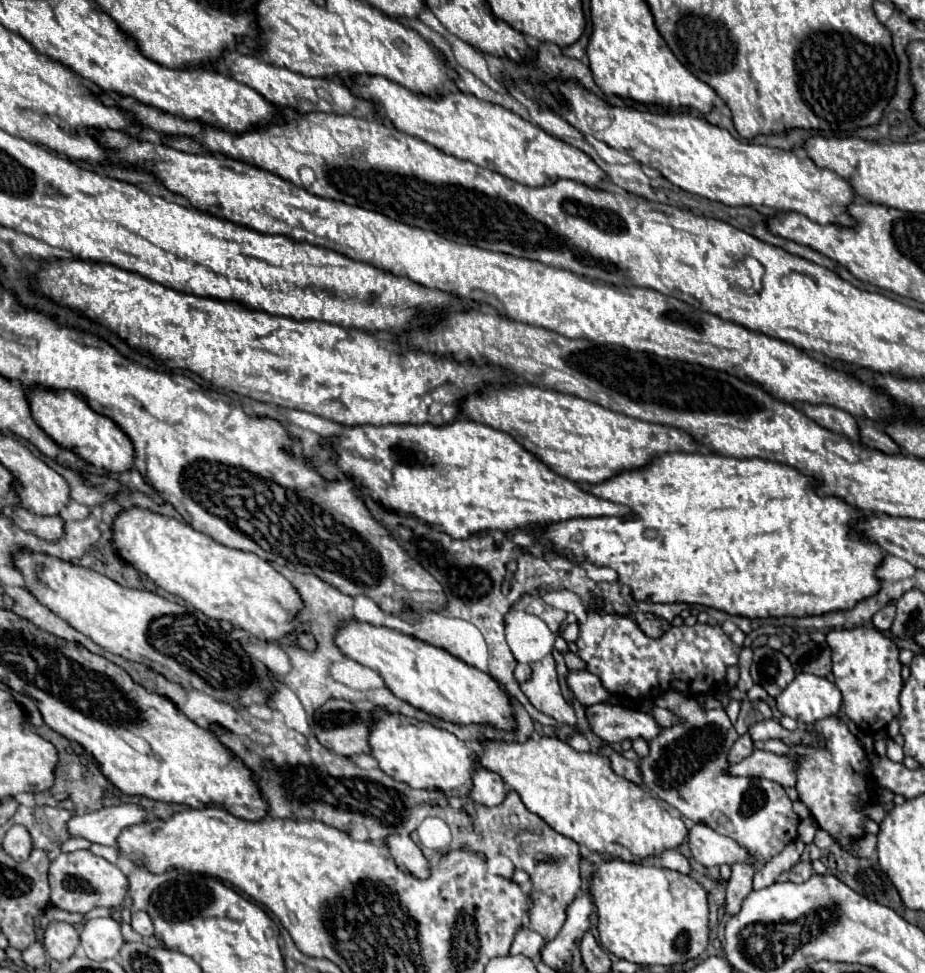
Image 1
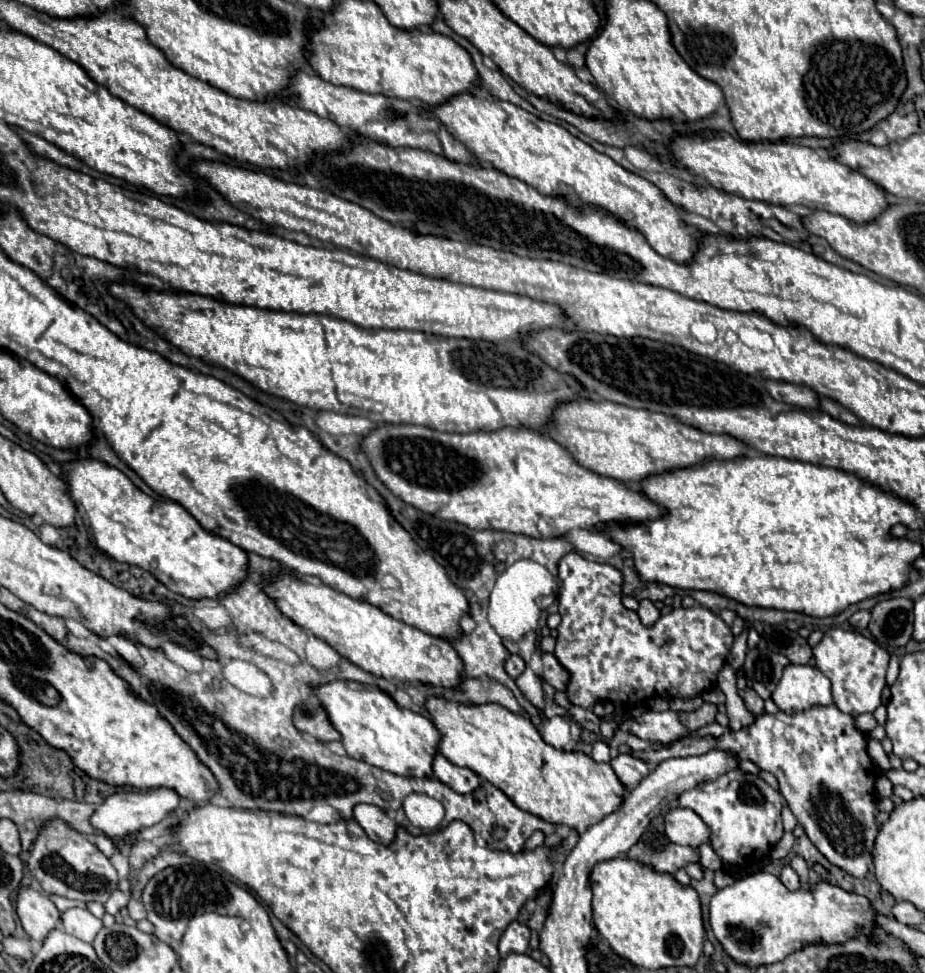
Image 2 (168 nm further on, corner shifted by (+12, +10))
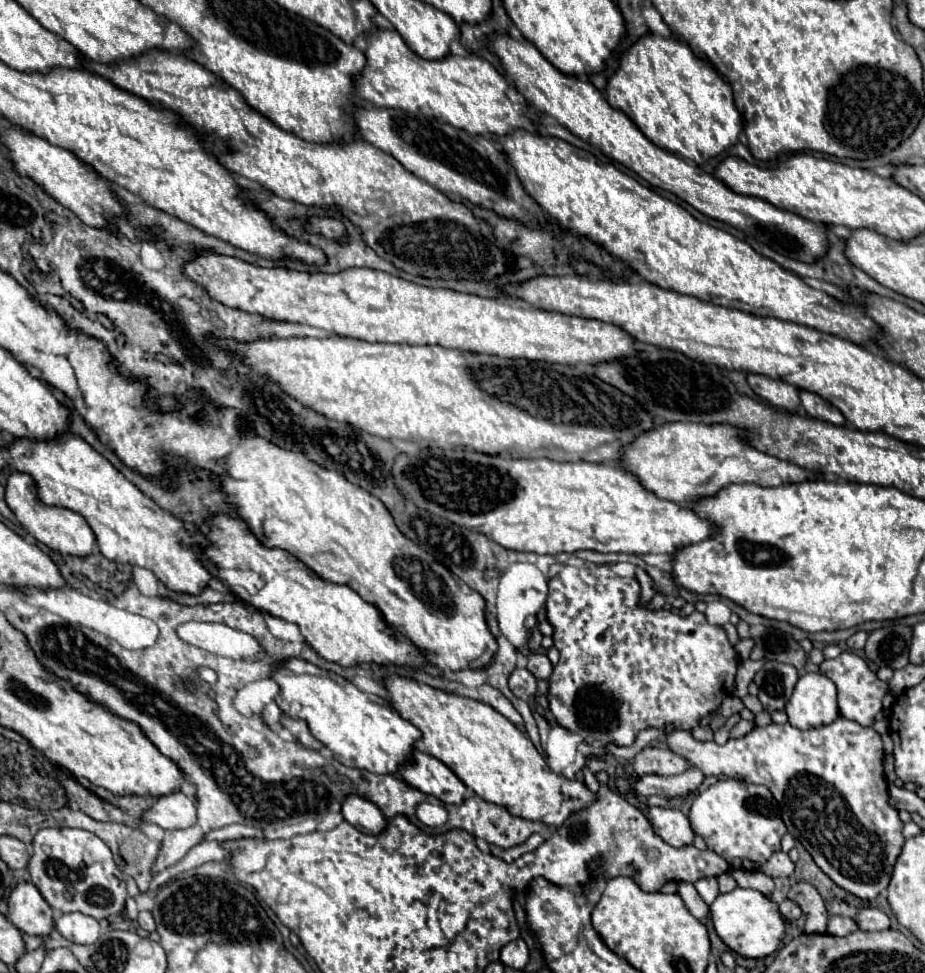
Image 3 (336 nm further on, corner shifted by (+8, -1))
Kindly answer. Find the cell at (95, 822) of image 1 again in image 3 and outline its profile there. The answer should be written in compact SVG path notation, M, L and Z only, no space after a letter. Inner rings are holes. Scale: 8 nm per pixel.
M181 791L163 795L149 811L145 811L143 821L155 823L163 829L187 829L197 821L195 801Z

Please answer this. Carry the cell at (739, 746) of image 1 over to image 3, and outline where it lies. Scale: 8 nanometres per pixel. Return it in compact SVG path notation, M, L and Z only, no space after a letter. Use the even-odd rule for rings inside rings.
M647 747L633 759L637 775L679 775L689 769L689 763L667 747Z

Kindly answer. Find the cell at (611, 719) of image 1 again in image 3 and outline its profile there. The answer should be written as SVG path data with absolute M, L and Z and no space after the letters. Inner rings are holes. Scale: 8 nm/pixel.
M845 717L807 731L795 729L789 723L771 723L769 727L755 727L741 739L729 739L725 745L717 745L715 741L699 743L689 731L673 731L667 735L667 745L693 767L701 769L705 777L739 777L747 783L765 785L783 807L781 815L787 831L801 841L819 869L841 889L865 901L873 901L883 889L887 889L893 863L901 853L905 837L901 833L903 821L899 819L897 809L889 805L887 781L883 775L883 743L873 727L861 727Z

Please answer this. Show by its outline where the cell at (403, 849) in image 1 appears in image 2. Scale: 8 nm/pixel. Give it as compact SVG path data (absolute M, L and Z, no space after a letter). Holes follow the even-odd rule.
M359 804L353 810L355 820L359 826L367 832L367 836L379 844L391 844L397 834L397 824L391 820L381 808L369 806L369 804Z

